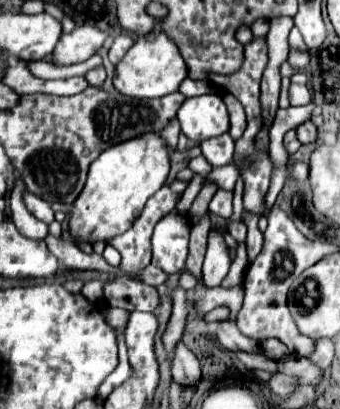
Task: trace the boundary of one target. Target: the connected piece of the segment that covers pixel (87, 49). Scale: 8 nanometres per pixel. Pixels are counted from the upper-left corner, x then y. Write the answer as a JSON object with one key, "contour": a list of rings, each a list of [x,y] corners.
{"contour":[[[89,25],[75,27],[71,33],[61,35],[55,51],[51,53],[51,61],[55,65],[81,63],[91,55],[95,55],[105,39],[107,33],[99,31],[97,27],[89,27]]]}

